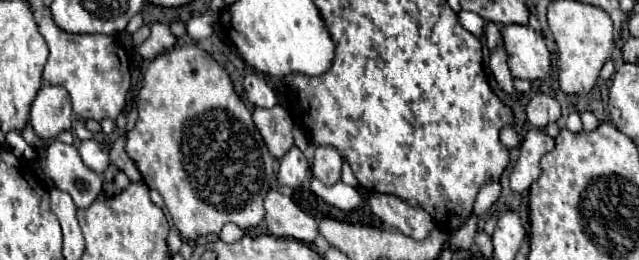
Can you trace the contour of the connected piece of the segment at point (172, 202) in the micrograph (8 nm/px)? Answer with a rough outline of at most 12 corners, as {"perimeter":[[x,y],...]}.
{"perimeter":[[198,45],[160,53],[126,153],[184,239],[264,219],[274,157]]}

